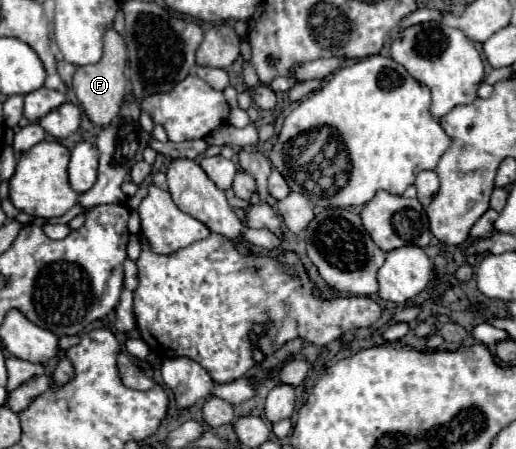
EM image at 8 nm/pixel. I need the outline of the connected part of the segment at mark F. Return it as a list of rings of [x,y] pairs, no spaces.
[[[108,27],[104,31],[104,55],[102,55],[102,59],[96,65],[78,67],[76,73],[74,73],[72,89],[74,89],[82,109],[86,111],[90,121],[96,123],[96,125],[106,127],[120,111],[120,105],[122,105],[122,101],[126,97],[126,91],[128,91],[126,77],[124,77],[126,59],[128,59],[128,49],[126,49],[124,37],[114,27]]]

